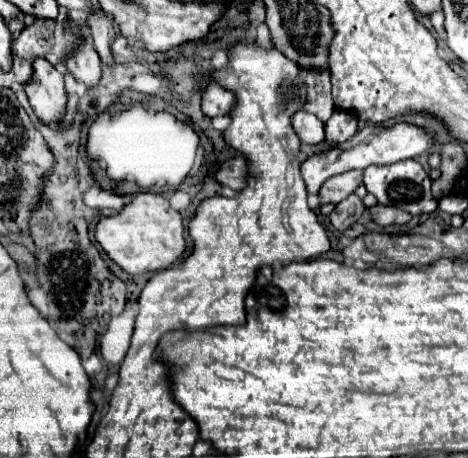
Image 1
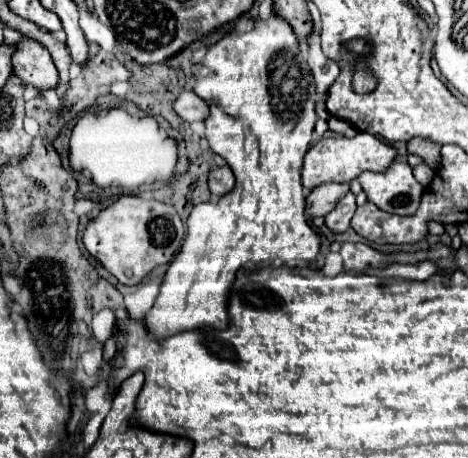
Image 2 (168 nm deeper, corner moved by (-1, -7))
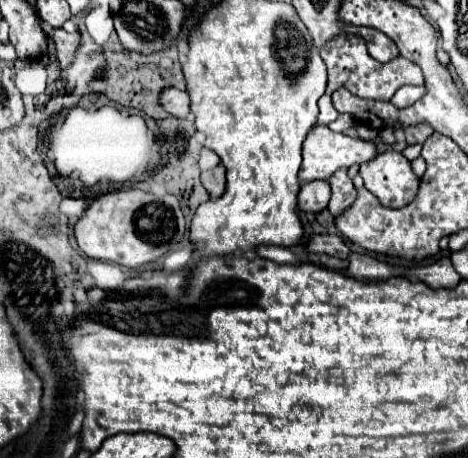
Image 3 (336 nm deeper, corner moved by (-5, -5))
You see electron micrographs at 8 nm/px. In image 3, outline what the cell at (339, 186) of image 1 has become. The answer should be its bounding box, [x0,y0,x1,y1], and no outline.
[297,181,331,213]

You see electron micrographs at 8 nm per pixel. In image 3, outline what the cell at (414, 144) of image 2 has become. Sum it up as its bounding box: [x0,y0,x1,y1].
[401,125,433,145]

